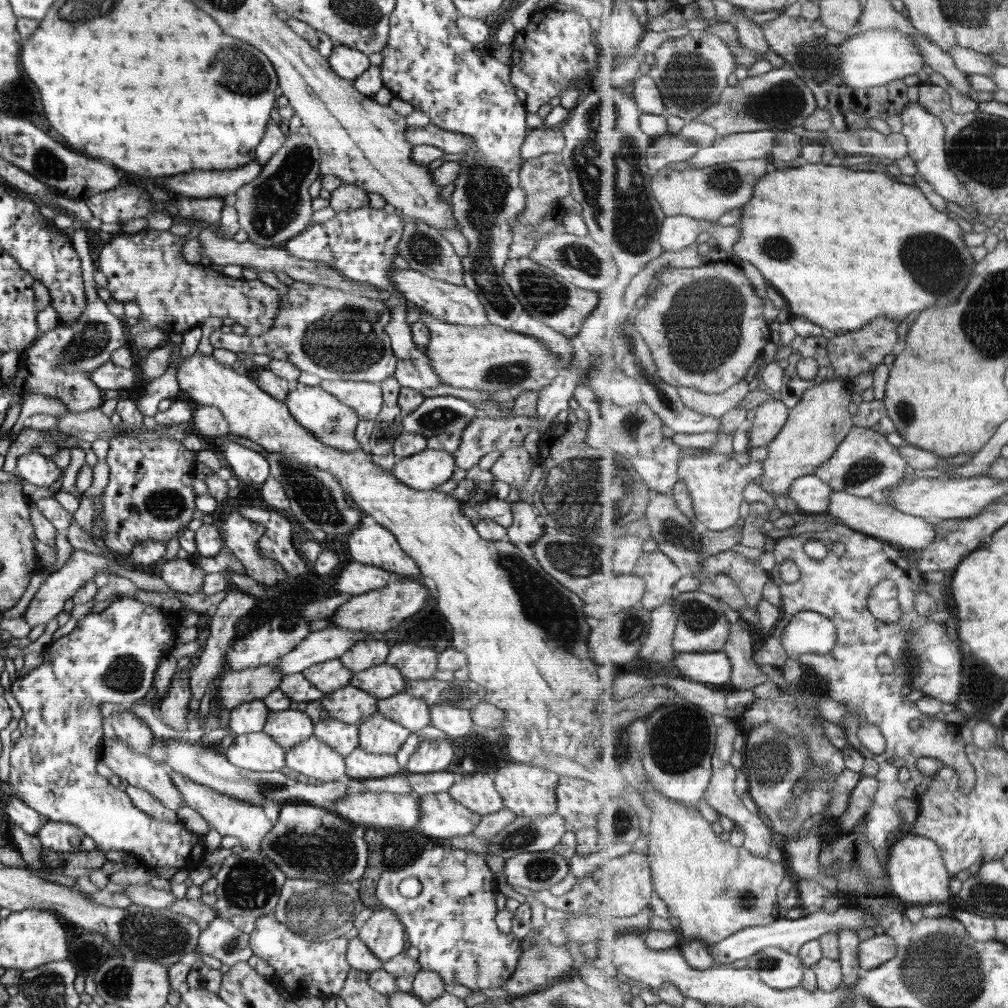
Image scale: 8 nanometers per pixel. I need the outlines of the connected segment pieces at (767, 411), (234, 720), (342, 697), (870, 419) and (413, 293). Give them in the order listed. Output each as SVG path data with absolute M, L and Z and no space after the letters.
M770 399L757 407L752 421L751 435L754 447L769 446L780 436L782 429L791 421L791 406L783 399Z
M263 699L240 703L231 710L228 729L237 735L260 732L266 724L269 711Z
M350 684L321 699L330 719L360 725L377 711L377 698Z
M863 401L860 409L854 415L858 426L874 428L888 435L896 446L904 446L909 440L900 432L896 421L890 416L889 406L886 401Z
M398 267L393 268L390 277L396 291L402 293L406 301L426 309L432 316L444 322L473 327L487 325L489 322L486 309L475 296L475 292L472 292L466 285L453 285L443 280L430 278L412 269Z

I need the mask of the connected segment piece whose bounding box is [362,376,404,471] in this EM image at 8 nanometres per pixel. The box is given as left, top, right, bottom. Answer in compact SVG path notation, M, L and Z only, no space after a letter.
M389 376L380 383L383 392L381 411L375 418L375 430L371 440L362 448L373 456L372 462L382 465L387 471L394 467L393 444L397 437L404 432L402 426L403 414L398 406L401 384L396 377Z

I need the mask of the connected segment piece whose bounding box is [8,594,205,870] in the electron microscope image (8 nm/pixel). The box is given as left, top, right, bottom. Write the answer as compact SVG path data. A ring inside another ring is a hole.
M115 594L114 597L119 597L119 599L112 601L110 606L106 607L101 613L90 612L87 615L82 616L82 618L78 620L76 628L74 628L70 634L66 634L66 636L62 636L62 638L56 640L54 644L50 644L52 648L48 650L48 658L44 659L50 662L48 668L44 668L44 665L42 664L42 668L35 668L26 676L13 679L11 692L23 710L23 717L27 722L27 726L24 733L22 733L16 741L11 743L11 767L8 784L10 785L11 792L14 796L23 800L30 808L33 808L39 815L42 815L43 818L53 820L54 822L67 822L68 824L77 826L83 834L87 834L95 842L97 849L103 853L106 853L109 850L120 850L122 852L137 854L138 857L143 859L143 865L148 867L157 868L158 866L170 866L175 867L178 870L192 870L197 867L197 862L203 860L205 842L202 835L184 828L184 824L177 820L166 822L165 820L156 820L155 818L148 816L145 812L138 810L138 808L134 806L131 798L124 790L112 786L108 779L96 772L97 763L100 761L99 745L101 744L101 738L103 738L104 734L100 704L112 702L112 704L115 704L119 708L132 705L136 700L144 698L145 694L150 690L150 687L153 686L153 674L155 668L158 666L159 658L170 652L176 644L175 638L173 637L176 624L165 610L145 606L145 604L138 599L129 598L128 596L123 596L123 594Z

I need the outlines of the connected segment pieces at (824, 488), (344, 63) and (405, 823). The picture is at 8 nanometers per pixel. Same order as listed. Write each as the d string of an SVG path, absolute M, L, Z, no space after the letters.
M818 473L799 478L792 487L790 497L805 512L825 513L832 507L832 497L836 488L826 482Z
M343 45L336 46L327 60L336 76L352 82L370 68L368 55Z
M355 792L338 799L338 816L349 820L364 828L374 827L378 830L402 827L403 829L417 829L420 822L420 803L414 793L368 793Z

